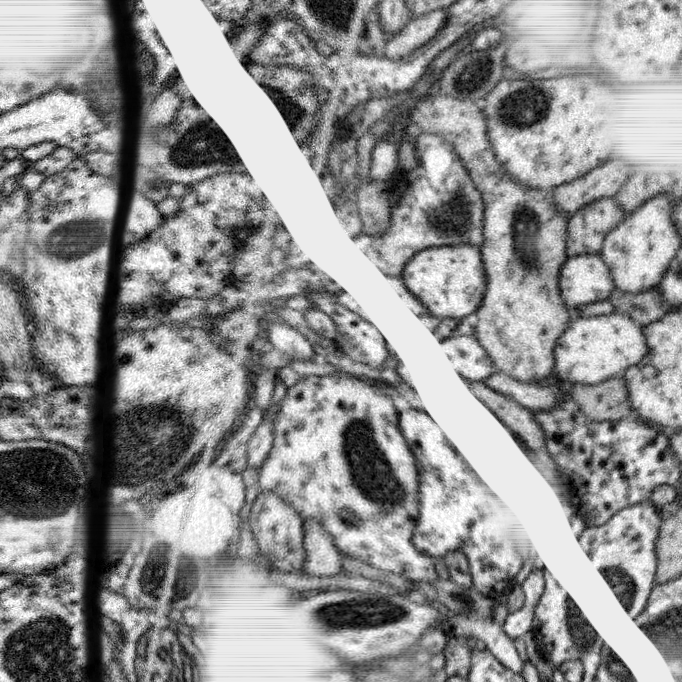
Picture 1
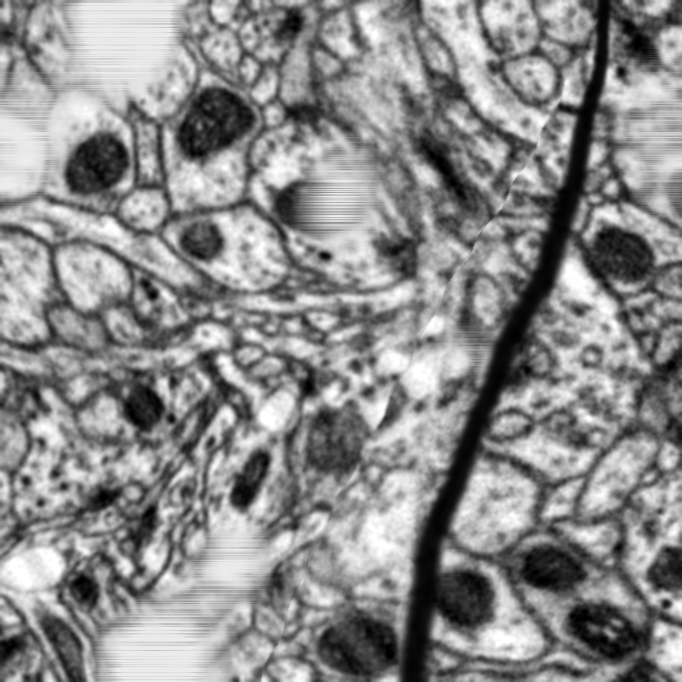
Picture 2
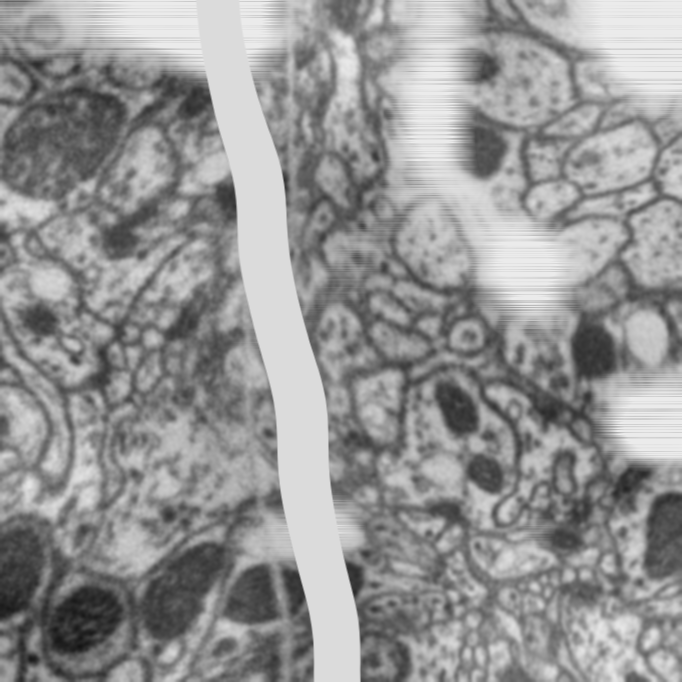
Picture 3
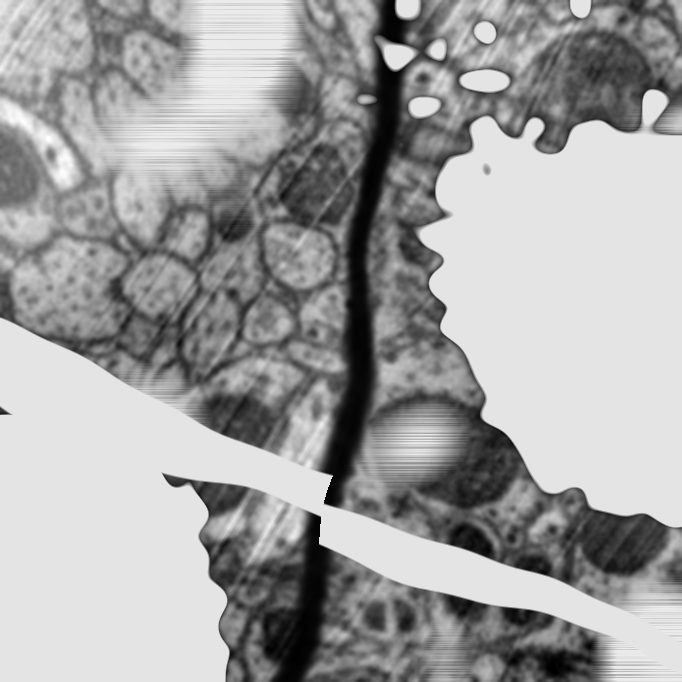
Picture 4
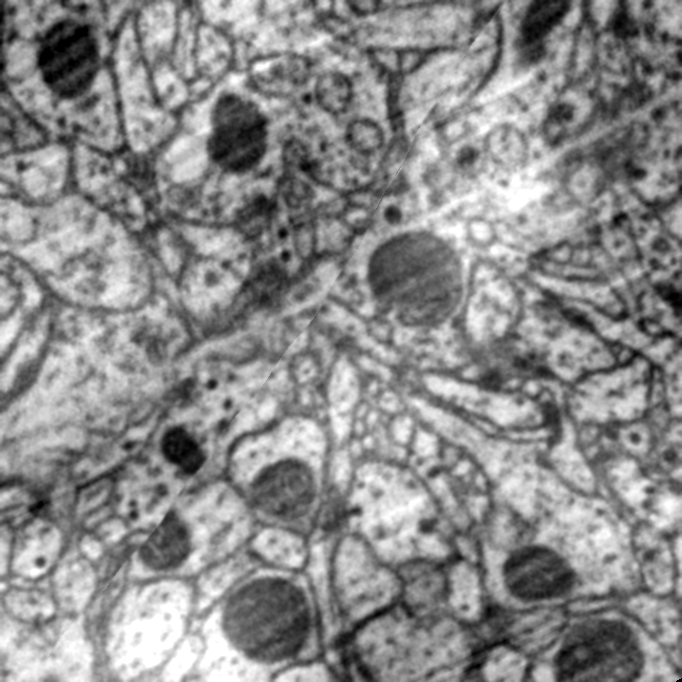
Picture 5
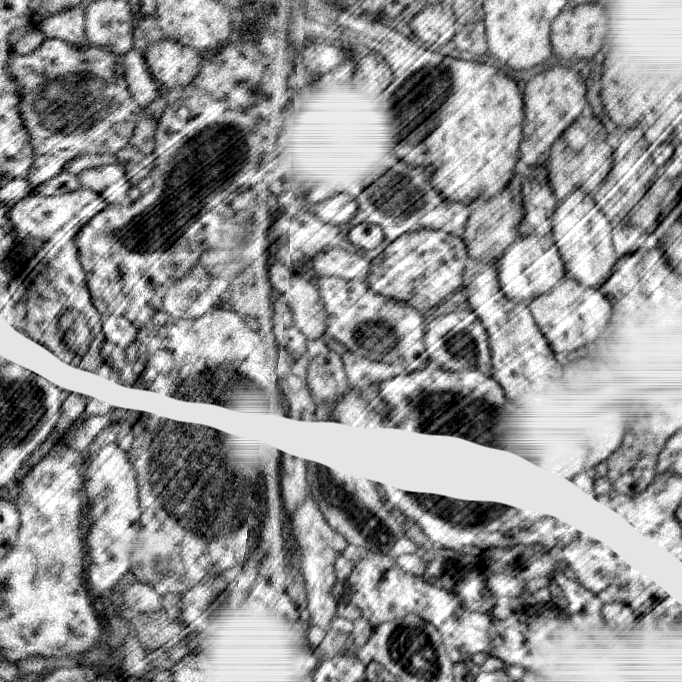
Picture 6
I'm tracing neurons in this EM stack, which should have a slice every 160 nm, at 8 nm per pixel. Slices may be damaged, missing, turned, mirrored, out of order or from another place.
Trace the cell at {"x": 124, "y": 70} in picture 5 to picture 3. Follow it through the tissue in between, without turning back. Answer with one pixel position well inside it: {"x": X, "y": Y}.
{"x": 36, "y": 300}

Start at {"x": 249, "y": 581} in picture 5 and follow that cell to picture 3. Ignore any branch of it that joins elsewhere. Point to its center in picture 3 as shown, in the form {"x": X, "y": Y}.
{"x": 613, "y": 161}

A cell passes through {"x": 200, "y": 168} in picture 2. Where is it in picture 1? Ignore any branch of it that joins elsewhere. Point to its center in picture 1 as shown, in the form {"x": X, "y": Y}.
{"x": 523, "y": 314}

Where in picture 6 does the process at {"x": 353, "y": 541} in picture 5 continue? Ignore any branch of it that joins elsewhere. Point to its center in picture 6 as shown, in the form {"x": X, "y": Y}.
{"x": 575, "y": 314}

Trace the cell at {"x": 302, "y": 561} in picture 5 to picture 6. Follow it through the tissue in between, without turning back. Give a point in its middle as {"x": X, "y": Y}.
{"x": 533, "y": 264}

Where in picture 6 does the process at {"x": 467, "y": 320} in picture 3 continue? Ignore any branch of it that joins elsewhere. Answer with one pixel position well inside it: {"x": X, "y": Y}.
{"x": 459, "y": 343}

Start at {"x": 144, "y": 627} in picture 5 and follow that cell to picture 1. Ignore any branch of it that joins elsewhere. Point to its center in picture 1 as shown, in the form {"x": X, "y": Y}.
{"x": 552, "y": 131}

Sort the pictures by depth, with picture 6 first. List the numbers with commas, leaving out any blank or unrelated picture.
6, 4, 1, 3, 2, 5

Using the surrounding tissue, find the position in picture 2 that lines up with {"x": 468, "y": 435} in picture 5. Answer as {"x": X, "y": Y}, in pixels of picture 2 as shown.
{"x": 194, "y": 420}

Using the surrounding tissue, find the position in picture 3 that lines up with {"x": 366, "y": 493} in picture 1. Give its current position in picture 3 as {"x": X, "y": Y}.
{"x": 472, "y": 477}

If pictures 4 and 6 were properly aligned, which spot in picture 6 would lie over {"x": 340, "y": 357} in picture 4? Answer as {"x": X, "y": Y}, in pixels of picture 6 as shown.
{"x": 378, "y": 358}

